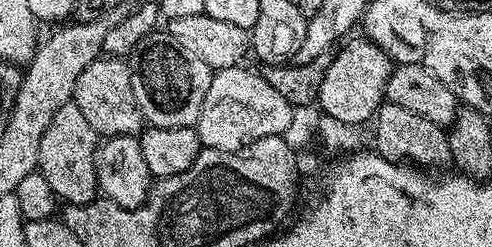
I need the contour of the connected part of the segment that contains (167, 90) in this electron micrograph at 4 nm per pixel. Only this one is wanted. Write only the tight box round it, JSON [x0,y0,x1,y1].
[130,31,214,126]

